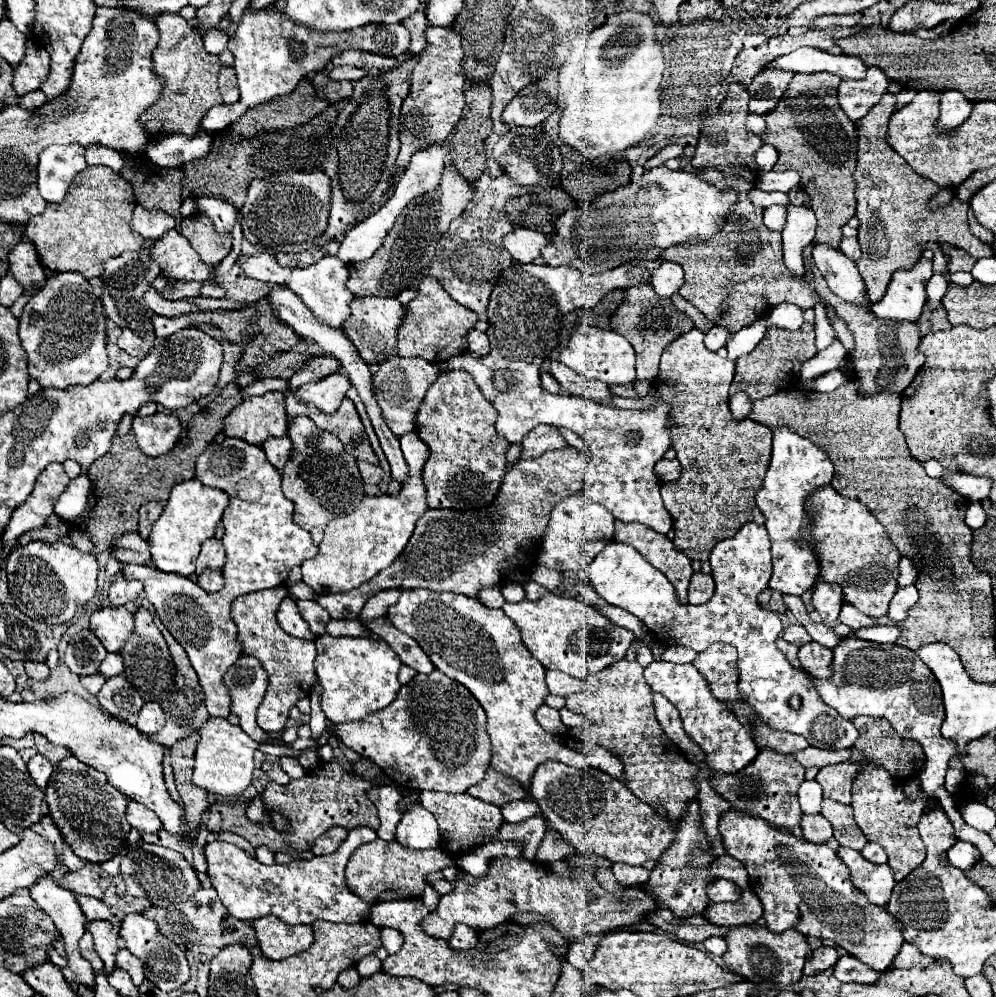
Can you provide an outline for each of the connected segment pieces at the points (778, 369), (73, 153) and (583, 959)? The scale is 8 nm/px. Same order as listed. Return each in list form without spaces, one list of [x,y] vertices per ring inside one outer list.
[[[770,330],[754,348],[754,352],[736,360],[730,396],[734,396],[736,392],[748,392],[748,396],[752,396],[754,400],[762,400],[780,390],[792,390],[796,388],[796,382],[800,378],[802,364],[814,356],[816,356],[814,332]]]
[[[48,146],[40,154],[38,190],[46,202],[62,202],[72,178],[84,170],[84,146]]]
[[[580,940],[580,942],[572,942],[568,946],[568,962],[572,966],[576,966],[578,970],[582,970],[586,966],[586,962],[594,956],[594,950],[596,950],[596,944],[590,942],[590,940]]]

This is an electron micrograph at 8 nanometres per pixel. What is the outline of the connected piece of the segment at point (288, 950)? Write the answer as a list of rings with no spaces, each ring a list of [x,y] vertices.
[[[264,916],[260,920],[254,920],[252,928],[256,932],[256,940],[262,954],[270,960],[284,960],[288,956],[300,954],[308,950],[314,942],[312,926],[290,926],[276,916]]]

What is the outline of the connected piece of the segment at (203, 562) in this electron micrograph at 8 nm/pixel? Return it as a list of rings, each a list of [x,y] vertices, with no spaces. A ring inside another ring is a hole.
[[[210,538],[202,544],[200,556],[196,560],[196,574],[200,574],[204,568],[222,570],[224,562],[226,562],[226,554],[224,554],[224,548],[222,548],[222,542],[218,538]]]

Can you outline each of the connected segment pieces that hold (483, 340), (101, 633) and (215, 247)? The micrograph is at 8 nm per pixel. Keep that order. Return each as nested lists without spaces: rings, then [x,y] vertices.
[[[472,330],[468,332],[468,352],[474,356],[486,356],[490,352],[490,344],[488,344],[488,336],[484,332]]]
[[[124,606],[100,608],[90,616],[90,630],[108,652],[120,652],[134,628],[134,616]]]
[[[200,212],[182,220],[180,234],[190,240],[206,264],[220,264],[232,250],[232,234],[218,234],[212,220]]]

